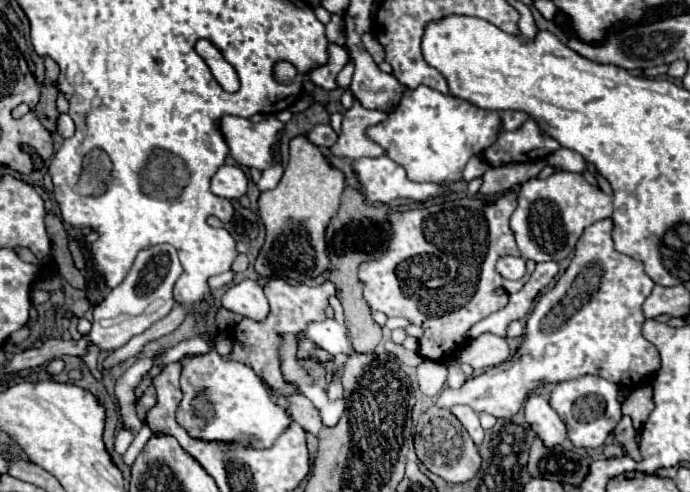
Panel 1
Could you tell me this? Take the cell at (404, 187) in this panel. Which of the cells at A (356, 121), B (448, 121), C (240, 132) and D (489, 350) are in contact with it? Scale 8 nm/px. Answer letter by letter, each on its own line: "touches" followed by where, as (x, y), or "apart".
A: touches (367, 157)
B: touches (408, 174)
C: apart
D: apart

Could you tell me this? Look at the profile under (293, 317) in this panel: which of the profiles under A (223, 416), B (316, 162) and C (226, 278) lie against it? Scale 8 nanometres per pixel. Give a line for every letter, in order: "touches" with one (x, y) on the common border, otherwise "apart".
A: touches (245, 365)
B: touches (288, 280)
C: apart

